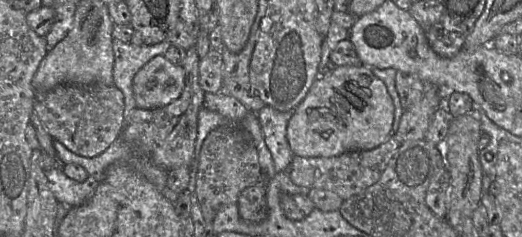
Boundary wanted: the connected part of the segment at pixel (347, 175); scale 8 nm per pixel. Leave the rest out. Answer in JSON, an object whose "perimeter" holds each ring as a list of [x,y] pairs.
{"perimeter":[[[391,134],[386,142],[372,150],[348,151],[332,157],[300,157],[294,155],[289,166],[290,178],[297,186],[331,191],[346,200],[364,191],[380,179],[389,160],[400,145],[395,134]]]}

